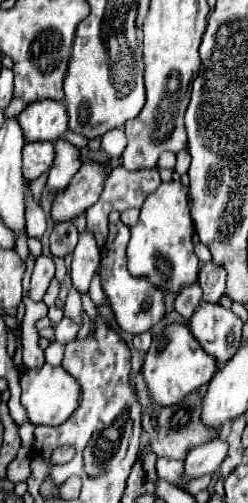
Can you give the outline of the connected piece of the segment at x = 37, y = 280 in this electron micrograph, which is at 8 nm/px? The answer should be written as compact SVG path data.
M40 254L34 260L34 270L32 270L32 278L30 278L28 298L32 302L40 302L42 296L46 294L46 288L48 288L52 278L54 278L54 262L52 262L52 258Z

